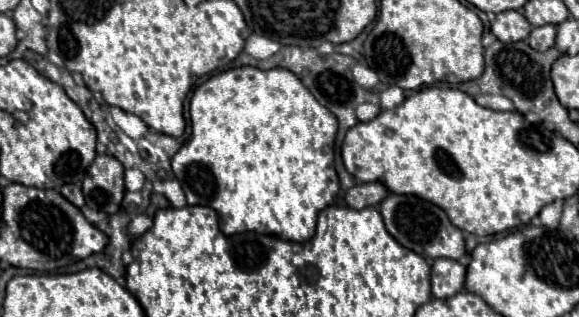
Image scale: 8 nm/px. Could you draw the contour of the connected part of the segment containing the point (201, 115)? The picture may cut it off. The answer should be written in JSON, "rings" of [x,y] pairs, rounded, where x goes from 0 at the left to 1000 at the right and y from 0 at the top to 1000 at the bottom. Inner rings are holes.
{"rings":[[[411,211],[377,230],[335,281],[328,375],[328,445],[321,445],[297,502],[297,539],[321,609],[325,647],[366,653],[380,685],[387,741],[439,729],[508,767],[539,754],[549,672],[566,653],[587,603],[577,533],[584,375],[542,312],[504,224],[484,211],[466,224]]]}

